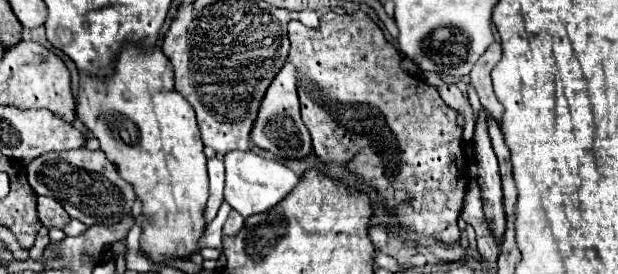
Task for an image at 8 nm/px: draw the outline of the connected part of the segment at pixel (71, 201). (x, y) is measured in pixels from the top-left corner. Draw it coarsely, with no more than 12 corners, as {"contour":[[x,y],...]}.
{"contour":[[101,149],[29,161],[37,195],[85,225],[131,213],[133,185]]}

